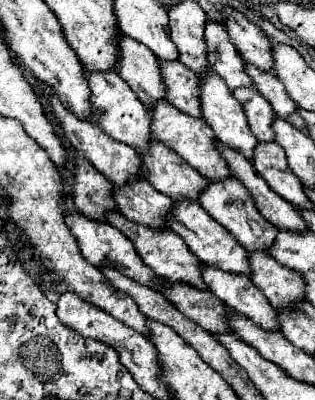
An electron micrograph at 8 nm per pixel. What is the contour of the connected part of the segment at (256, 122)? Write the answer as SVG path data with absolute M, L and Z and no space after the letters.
M236 88L232 94L242 104L254 136L260 142L274 140L272 138L272 122L276 120L276 114L274 114L270 102L264 96L260 96L256 88Z

